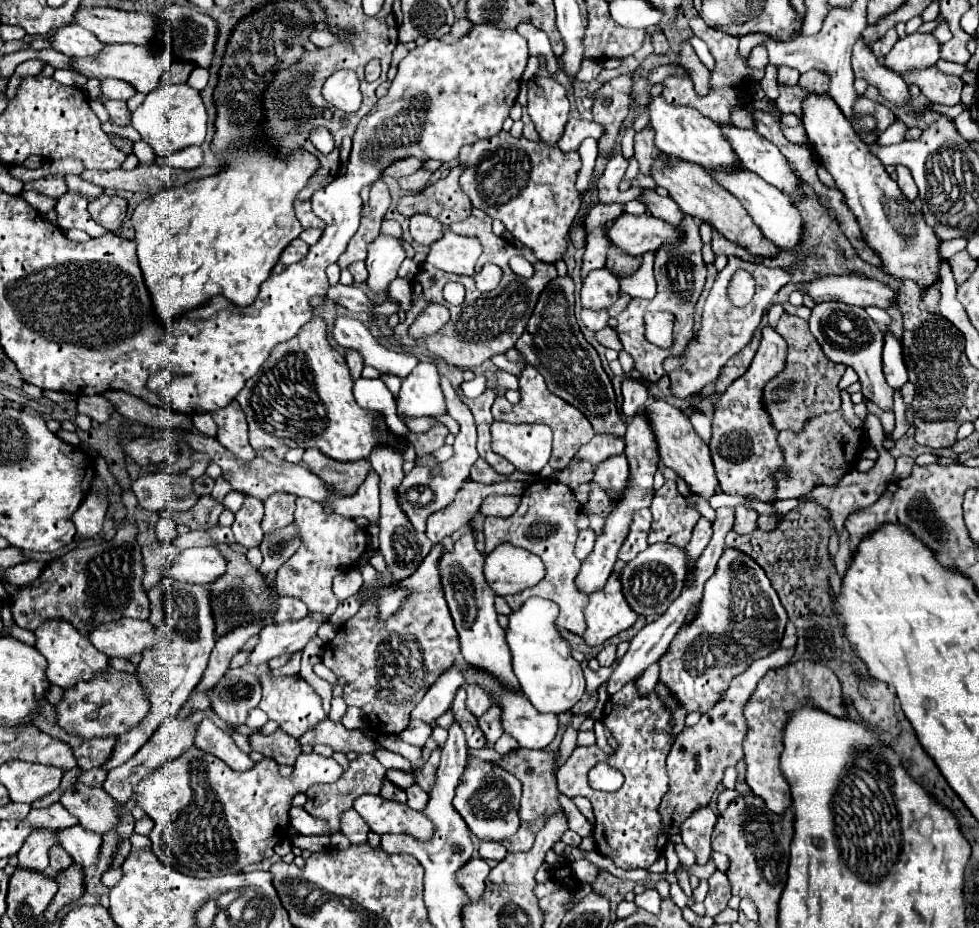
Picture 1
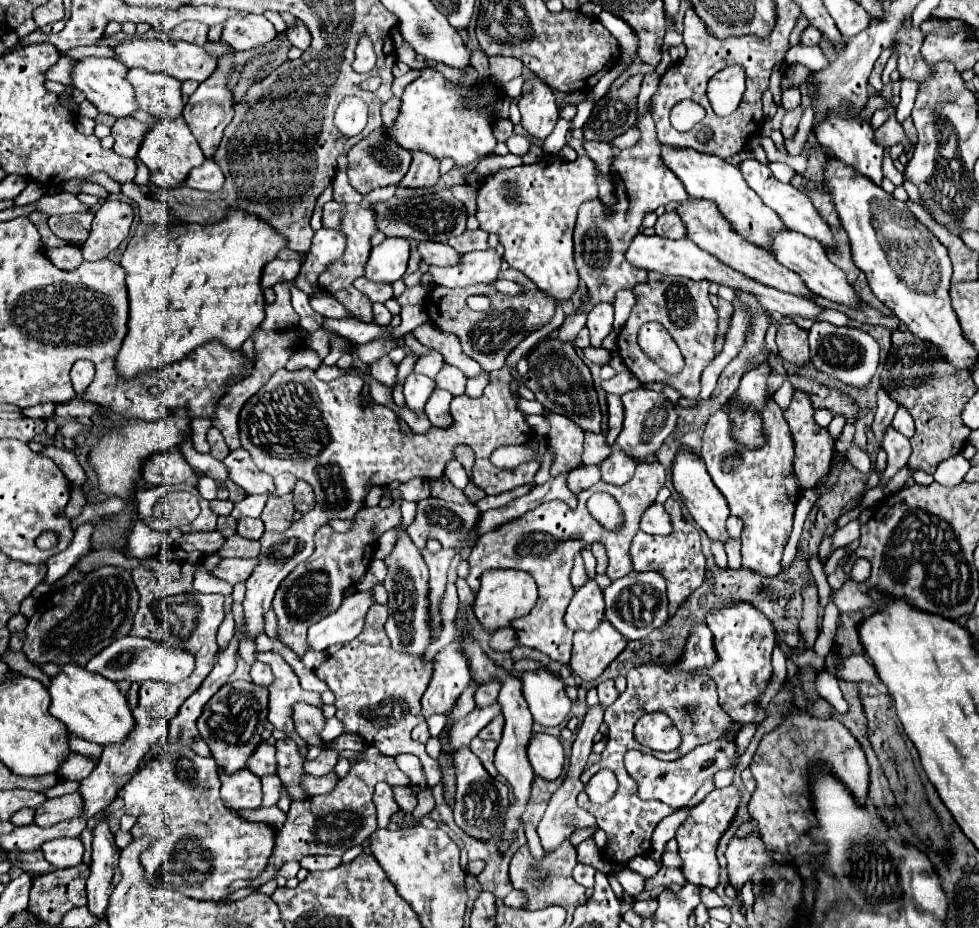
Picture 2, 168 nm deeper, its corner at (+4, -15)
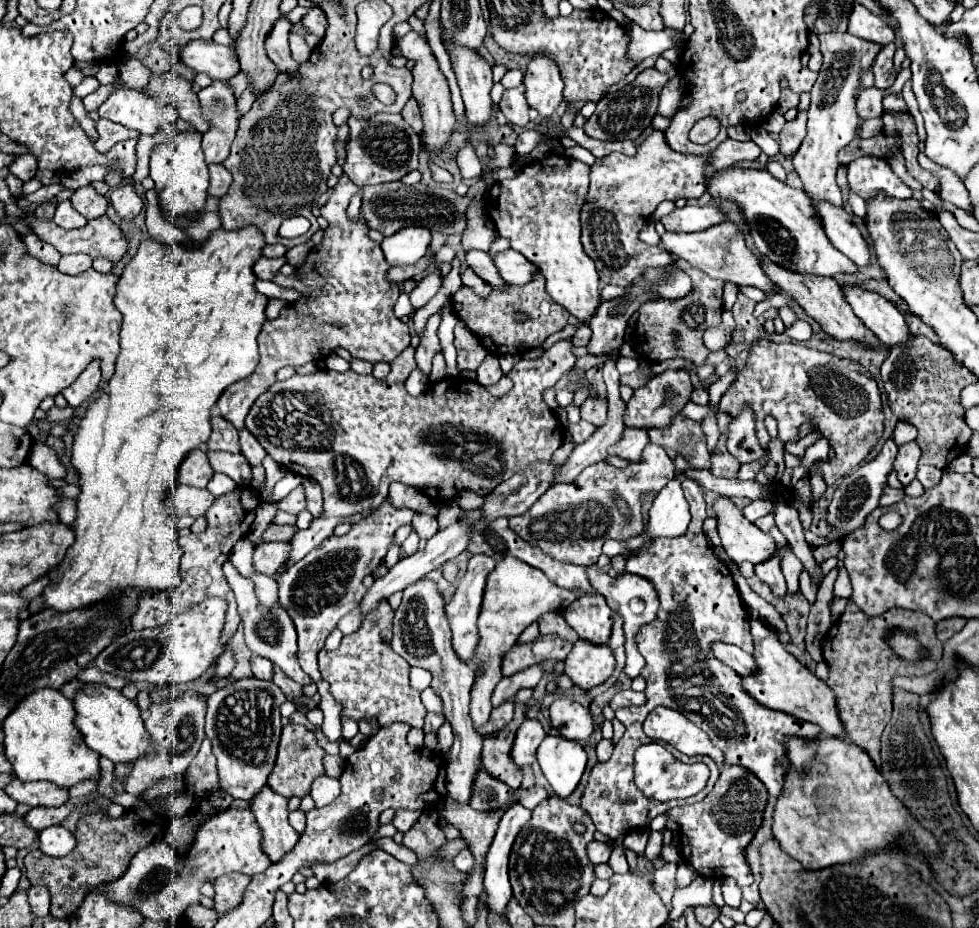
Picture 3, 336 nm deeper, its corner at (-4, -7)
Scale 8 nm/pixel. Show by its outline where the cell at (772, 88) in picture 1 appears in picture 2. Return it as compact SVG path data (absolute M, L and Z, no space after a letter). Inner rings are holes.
M807 26L801 34L801 44L807 44L807 46L813 46L813 44L819 44L821 40L821 32L815 30L813 26Z

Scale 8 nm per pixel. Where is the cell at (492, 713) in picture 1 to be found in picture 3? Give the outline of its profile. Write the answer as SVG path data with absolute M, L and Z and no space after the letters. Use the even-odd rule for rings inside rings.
M505 702L505 704L493 708L489 722L485 726L481 726L477 732L481 736L485 736L485 734L489 734L493 730L501 730L505 724L511 722L511 718L513 718L513 702Z

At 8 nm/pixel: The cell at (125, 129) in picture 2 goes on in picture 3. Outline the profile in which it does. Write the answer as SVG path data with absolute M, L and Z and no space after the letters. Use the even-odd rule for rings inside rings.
M105 118L97 120L97 132L99 132L99 140L95 142L97 152L107 152L109 148L113 148L113 144L117 144L121 140L127 140L127 138L139 138L137 132L133 132L125 126L121 128L121 124L109 122Z

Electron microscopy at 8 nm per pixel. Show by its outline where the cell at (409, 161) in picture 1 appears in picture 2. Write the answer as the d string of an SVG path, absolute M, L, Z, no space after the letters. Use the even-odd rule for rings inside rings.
M377 128L359 144L355 144L349 150L347 160L349 160L349 170L347 170L349 182L361 194L367 194L381 186L397 186L411 166L411 154L403 148L397 148L397 144L385 140L385 128Z

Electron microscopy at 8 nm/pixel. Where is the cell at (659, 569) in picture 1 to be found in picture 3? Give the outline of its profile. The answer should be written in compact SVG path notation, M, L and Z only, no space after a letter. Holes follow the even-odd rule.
M593 564L593 566L587 566L587 578L589 578L589 584L607 600L609 608L611 608L611 610L619 610L621 616L623 616L623 620L625 620L625 626L623 626L623 628L625 628L625 638L627 638L627 642L625 642L625 650L627 650L625 676L627 676L629 680L633 680L633 678L637 678L637 676L641 674L641 668L643 668L643 664L645 664L643 656L637 652L635 634L637 634L639 626L649 624L649 622L655 620L655 614L657 614L657 610L659 610L657 592L655 592L655 588L651 586L651 582L645 580L645 578L641 578L641 576L621 574L621 576L617 576L617 578L611 578L611 576L607 576L605 572L601 572L595 564Z

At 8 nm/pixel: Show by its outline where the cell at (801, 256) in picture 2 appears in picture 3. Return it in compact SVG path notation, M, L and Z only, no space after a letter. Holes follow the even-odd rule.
M851 284L843 288L843 294L849 300L853 312L885 346L891 348L895 344L907 344L911 340L911 330L903 314L883 296L855 288Z

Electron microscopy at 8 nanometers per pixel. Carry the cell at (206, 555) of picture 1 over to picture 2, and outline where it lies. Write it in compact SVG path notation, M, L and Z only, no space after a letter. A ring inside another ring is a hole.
M223 558L211 572L211 576L235 584L239 580L247 580L257 564L257 558Z

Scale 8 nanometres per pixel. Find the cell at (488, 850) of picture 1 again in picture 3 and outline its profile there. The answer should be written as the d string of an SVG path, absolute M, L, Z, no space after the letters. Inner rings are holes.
M463 848L461 854L457 858L453 858L453 866L461 872L469 872L471 866L473 866L473 854L467 848Z

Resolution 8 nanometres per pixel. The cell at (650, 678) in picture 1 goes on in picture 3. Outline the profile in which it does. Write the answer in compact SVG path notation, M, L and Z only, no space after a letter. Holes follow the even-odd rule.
M715 642L713 644L713 654L721 662L725 662L727 666L731 666L735 672L739 672L739 676L753 676L753 672L757 672L757 662L753 660L753 656L747 654L747 652L743 652L737 646Z

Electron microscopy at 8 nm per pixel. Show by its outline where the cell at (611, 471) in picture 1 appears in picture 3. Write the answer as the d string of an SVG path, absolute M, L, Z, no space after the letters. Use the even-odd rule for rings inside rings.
M627 426L625 432L621 434L621 440L617 444L613 444L613 448L609 448L609 454L627 458L631 462L639 462L641 452L647 444L649 444L649 436L647 436L645 428L629 428Z

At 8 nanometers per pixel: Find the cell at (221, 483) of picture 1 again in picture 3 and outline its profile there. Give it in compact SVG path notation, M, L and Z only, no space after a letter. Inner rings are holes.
M207 452L207 456L215 472L227 474L239 486L249 486L253 474L251 474L251 464L245 460L245 456L229 454L229 452Z

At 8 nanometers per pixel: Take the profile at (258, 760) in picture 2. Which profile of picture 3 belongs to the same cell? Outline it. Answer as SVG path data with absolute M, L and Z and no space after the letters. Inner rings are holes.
M287 724L281 734L275 770L269 776L269 788L273 788L273 792L285 796L287 800L293 796L299 796L299 798L307 796L311 792L313 780L325 774L323 756L325 756L325 750L317 744L315 734L311 730L307 730L305 726L299 726L299 724Z

